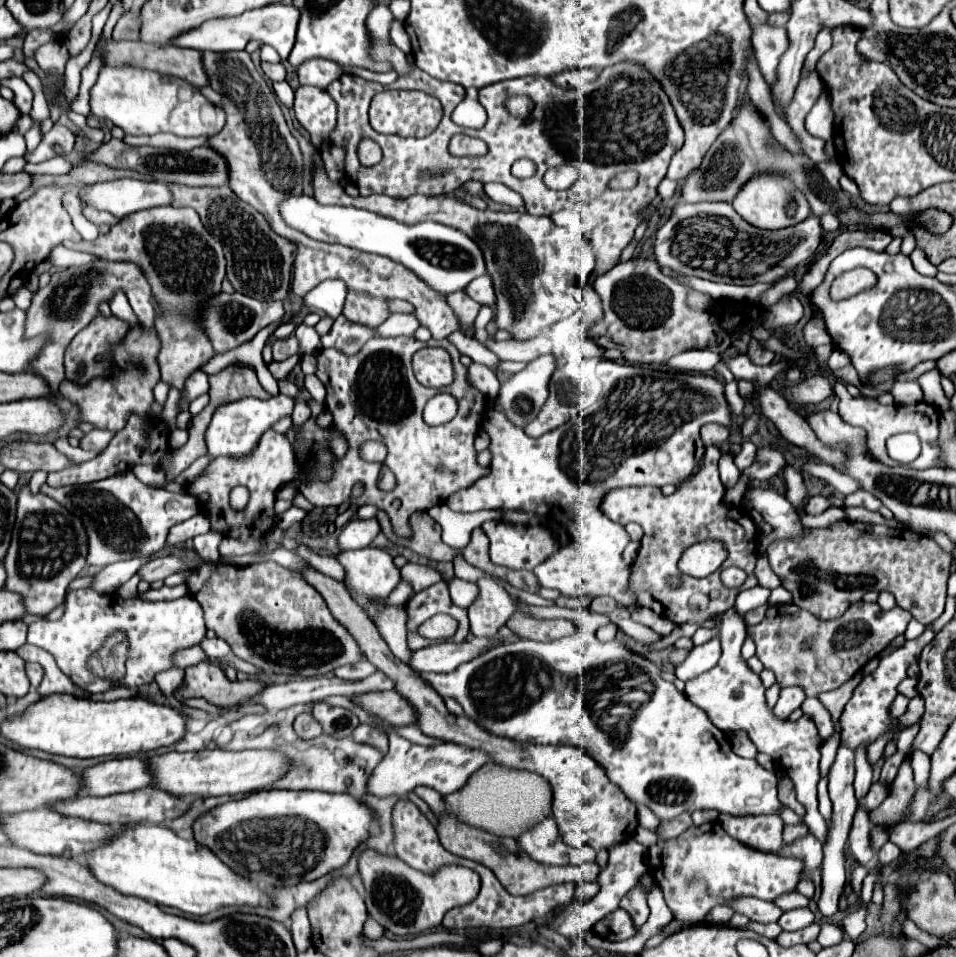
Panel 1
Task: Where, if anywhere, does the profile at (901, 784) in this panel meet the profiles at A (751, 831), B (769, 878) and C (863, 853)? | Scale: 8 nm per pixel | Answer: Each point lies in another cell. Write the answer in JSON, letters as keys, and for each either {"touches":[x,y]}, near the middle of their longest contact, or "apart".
{"A":"apart","B":"apart","C":{"touches":[870,818]}}

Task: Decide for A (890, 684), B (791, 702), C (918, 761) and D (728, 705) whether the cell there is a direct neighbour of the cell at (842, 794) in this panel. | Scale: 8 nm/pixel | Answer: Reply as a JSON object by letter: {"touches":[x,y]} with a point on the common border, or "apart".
{"A":{"touches":[847,747]},"B":"apart","C":"apart","D":{"touches":[826,831]}}

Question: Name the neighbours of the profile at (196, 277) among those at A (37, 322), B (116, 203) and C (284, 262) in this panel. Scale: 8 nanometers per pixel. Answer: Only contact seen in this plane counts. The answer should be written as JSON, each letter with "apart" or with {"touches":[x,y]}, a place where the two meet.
{"A":{"touches":[145,282]},"B":{"touches":[146,209]},"C":{"touches":[209,232]}}

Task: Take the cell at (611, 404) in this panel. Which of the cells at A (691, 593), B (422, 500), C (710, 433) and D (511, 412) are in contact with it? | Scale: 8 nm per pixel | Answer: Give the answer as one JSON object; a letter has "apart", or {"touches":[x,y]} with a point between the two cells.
{"A":{"touches":[619,487]},"B":{"touches":[469,485]},"C":{"touches":[716,423]},"D":{"touches":[510,420]}}

